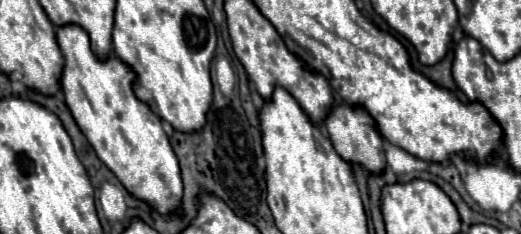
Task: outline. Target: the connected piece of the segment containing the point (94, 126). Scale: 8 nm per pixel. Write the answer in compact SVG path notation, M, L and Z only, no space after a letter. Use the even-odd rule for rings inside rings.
M78 24L58 26L56 42L64 56L60 90L98 158L118 176L132 196L150 202L160 214L176 212L182 196L178 160L164 134L160 116L134 92L136 72L118 56L100 60L90 48L88 34Z

